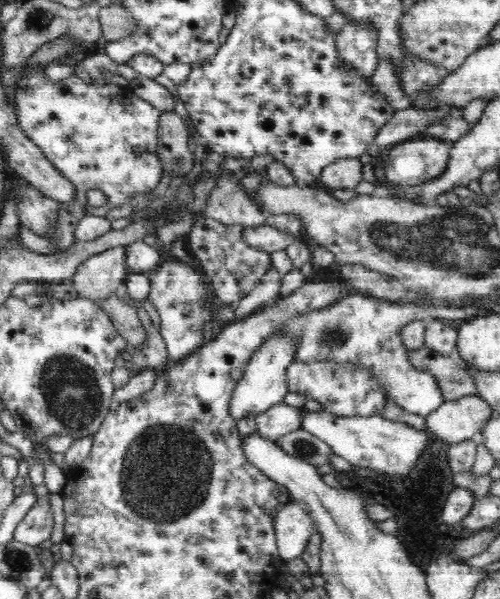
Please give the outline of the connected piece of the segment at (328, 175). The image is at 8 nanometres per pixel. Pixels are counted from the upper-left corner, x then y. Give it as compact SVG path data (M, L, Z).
M339 159L321 171L319 183L336 190L350 190L363 180L362 163L359 159Z

